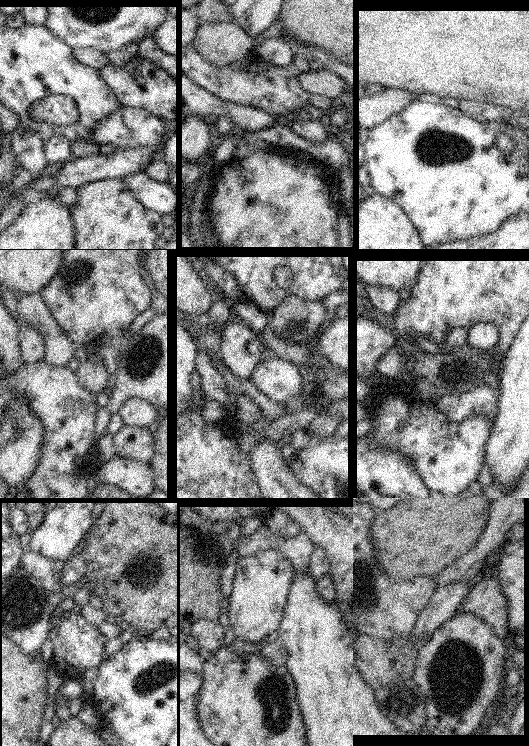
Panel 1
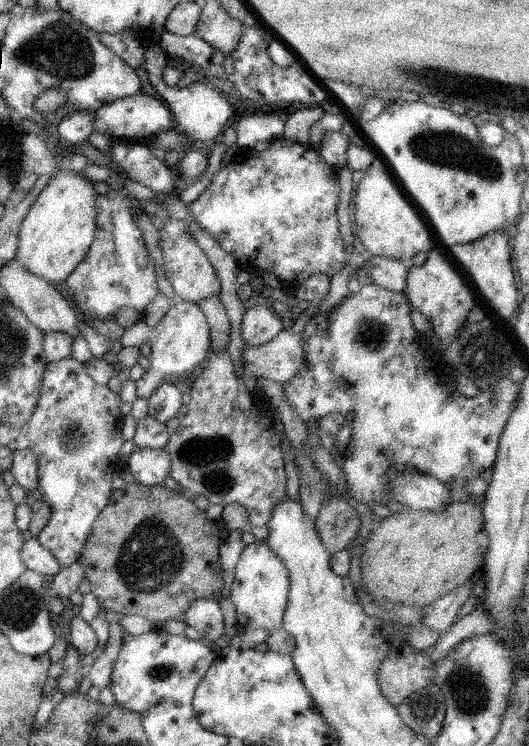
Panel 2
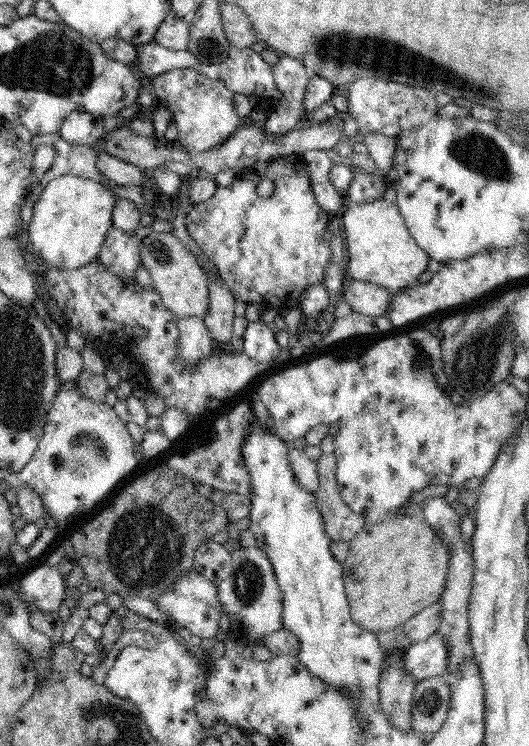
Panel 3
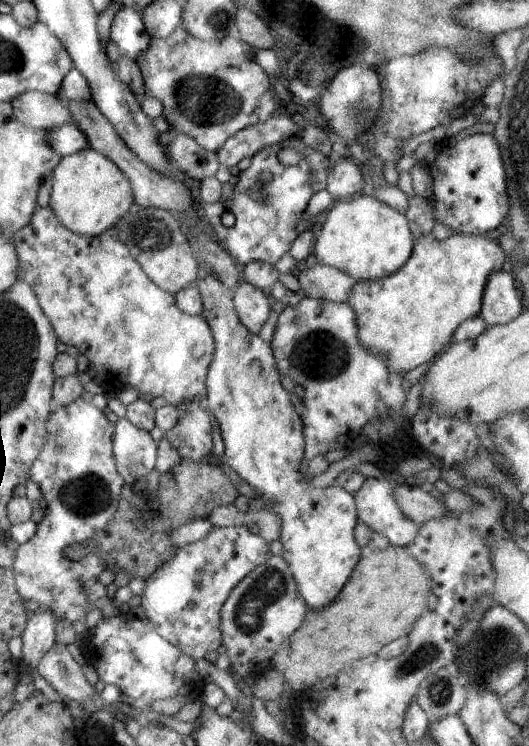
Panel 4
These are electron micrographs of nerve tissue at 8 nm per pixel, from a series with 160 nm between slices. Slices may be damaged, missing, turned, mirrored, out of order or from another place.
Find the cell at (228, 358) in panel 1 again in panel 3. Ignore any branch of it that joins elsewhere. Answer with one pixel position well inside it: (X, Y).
(258, 342)

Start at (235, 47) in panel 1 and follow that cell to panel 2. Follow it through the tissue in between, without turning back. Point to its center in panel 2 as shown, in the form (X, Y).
(214, 27)

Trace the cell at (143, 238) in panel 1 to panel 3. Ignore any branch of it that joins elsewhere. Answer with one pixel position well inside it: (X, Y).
(120, 255)

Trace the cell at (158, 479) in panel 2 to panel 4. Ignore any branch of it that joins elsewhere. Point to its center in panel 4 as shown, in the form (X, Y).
(134, 451)

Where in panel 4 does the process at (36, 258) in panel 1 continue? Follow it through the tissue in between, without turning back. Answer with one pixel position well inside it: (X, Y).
(90, 192)

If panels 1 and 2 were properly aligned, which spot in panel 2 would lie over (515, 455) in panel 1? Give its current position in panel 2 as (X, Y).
(524, 433)

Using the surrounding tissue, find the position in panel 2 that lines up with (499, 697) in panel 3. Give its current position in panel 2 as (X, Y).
(510, 696)

